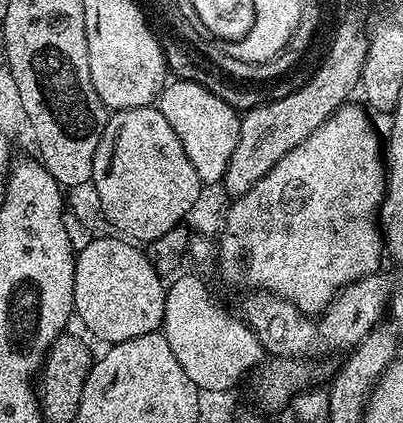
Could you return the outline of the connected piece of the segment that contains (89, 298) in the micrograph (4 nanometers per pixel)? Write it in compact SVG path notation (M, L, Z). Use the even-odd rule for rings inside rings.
M94 237L86 249L79 251L74 269L74 308L75 318L84 322L84 327L92 335L97 335L104 345L130 341L142 337L142 333L160 331L163 321L165 280L150 265L147 254L135 242L123 237L100 239Z

